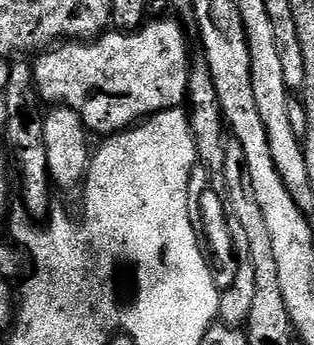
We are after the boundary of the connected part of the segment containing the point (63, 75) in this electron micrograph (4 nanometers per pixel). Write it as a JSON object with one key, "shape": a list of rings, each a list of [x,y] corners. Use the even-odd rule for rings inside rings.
{"shape":[[[153,18],[135,32],[109,30],[92,42],[65,42],[52,50],[42,51],[31,64],[40,99],[50,100],[48,103],[53,106],[75,110],[90,133],[97,135],[98,132],[101,138],[126,131],[156,112],[182,107],[189,95],[189,44],[180,28],[182,25],[176,19],[169,19]]]}

